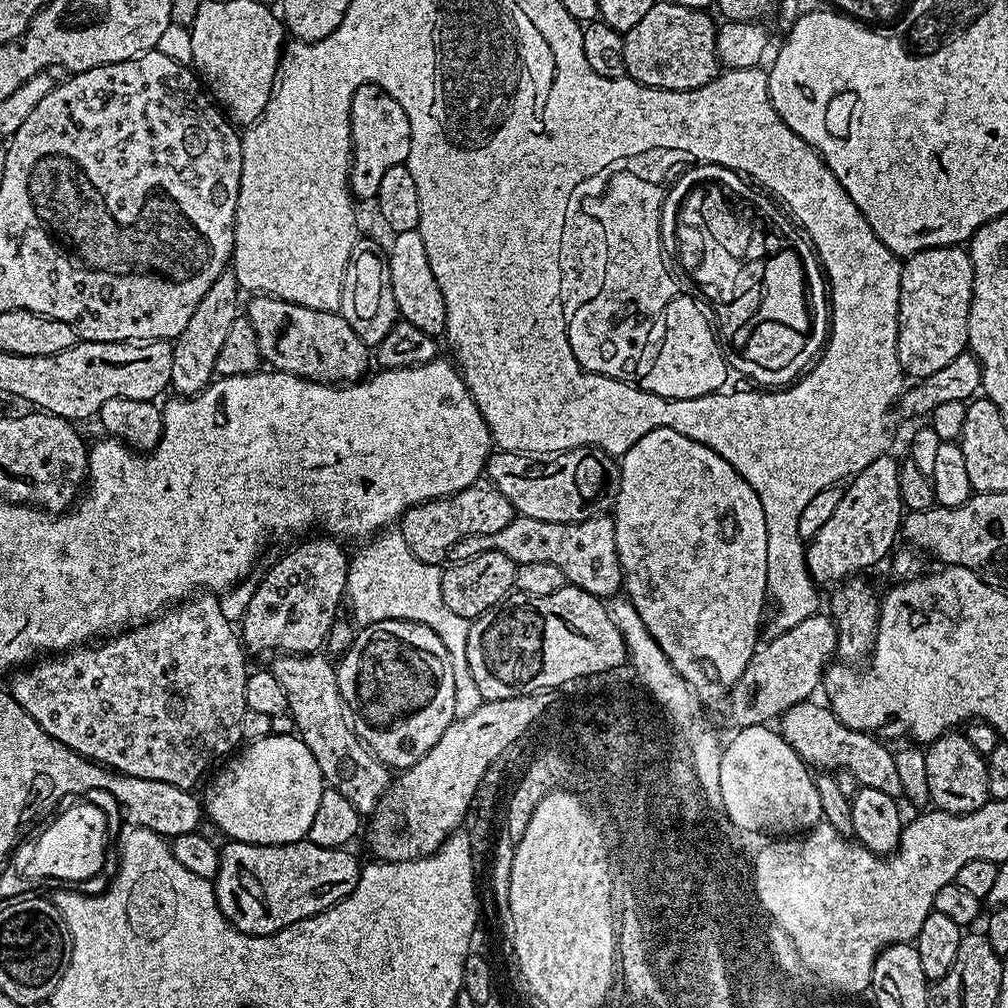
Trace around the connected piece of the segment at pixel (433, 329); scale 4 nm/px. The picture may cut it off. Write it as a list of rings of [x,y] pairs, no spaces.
[[[419,231],[397,232],[391,238],[392,249],[389,247],[386,255],[399,319],[410,322],[410,326],[418,326],[418,330],[426,330],[426,334],[443,337],[446,332],[446,302],[442,298],[438,278],[434,278],[434,270],[430,270],[430,258]]]

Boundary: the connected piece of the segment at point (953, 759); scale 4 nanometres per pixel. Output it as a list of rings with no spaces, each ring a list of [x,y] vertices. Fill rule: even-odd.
[[[949,730],[933,740],[927,745],[924,757],[928,798],[939,811],[963,814],[978,810],[988,803],[988,766],[985,757],[980,756],[959,731]]]

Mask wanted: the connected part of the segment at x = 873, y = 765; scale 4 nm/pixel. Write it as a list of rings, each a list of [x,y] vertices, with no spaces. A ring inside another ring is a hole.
[[[815,699],[803,700],[801,704],[790,706],[779,717],[778,731],[784,741],[800,755],[805,764],[816,770],[844,769],[854,774],[862,788],[882,790],[882,794],[899,797],[898,766],[893,749],[879,744],[875,735],[847,728],[823,703],[815,704]]]

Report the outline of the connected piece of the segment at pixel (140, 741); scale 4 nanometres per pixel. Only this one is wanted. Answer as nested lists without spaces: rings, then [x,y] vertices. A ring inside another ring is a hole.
[[[212,594],[200,595],[204,596],[176,606],[181,608],[168,610],[173,612],[165,611],[164,620],[144,624],[129,636],[120,636],[102,645],[97,652],[72,650],[65,655],[69,656],[64,661],[33,663],[29,672],[20,672],[13,678],[10,685],[12,697],[46,734],[50,734],[50,738],[62,742],[62,746],[74,750],[79,756],[126,776],[195,789],[212,759],[227,757],[241,743],[242,718],[248,707],[246,682],[250,671],[249,665],[244,665],[245,645],[234,624],[222,614],[219,599]]]

